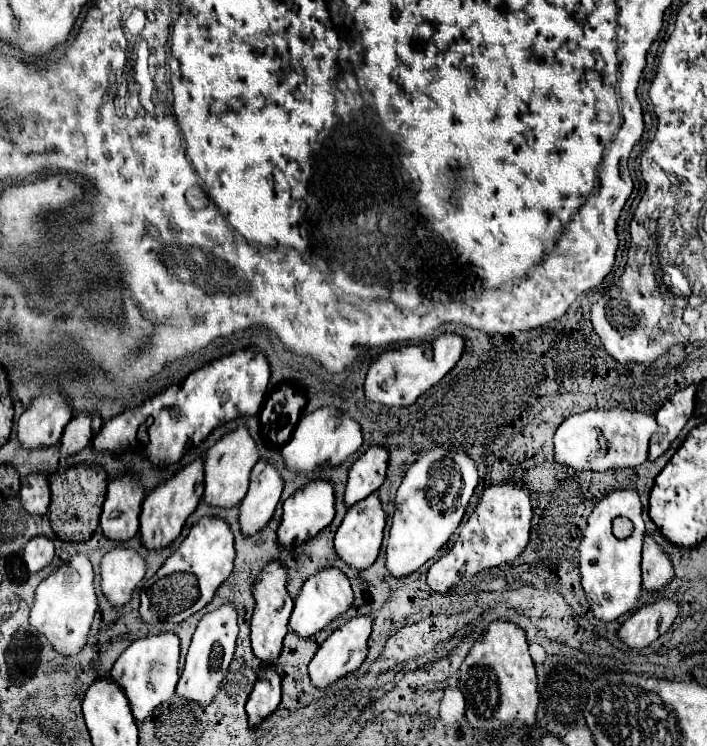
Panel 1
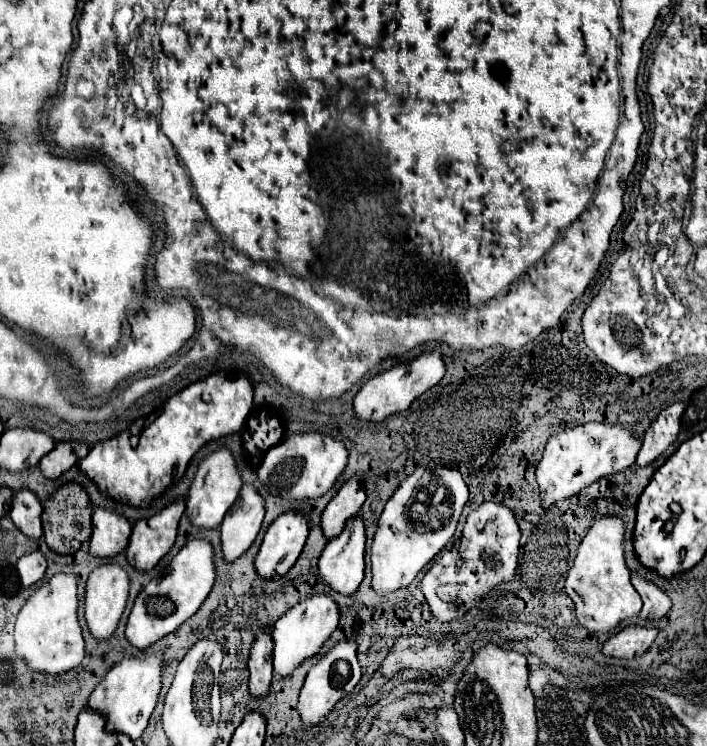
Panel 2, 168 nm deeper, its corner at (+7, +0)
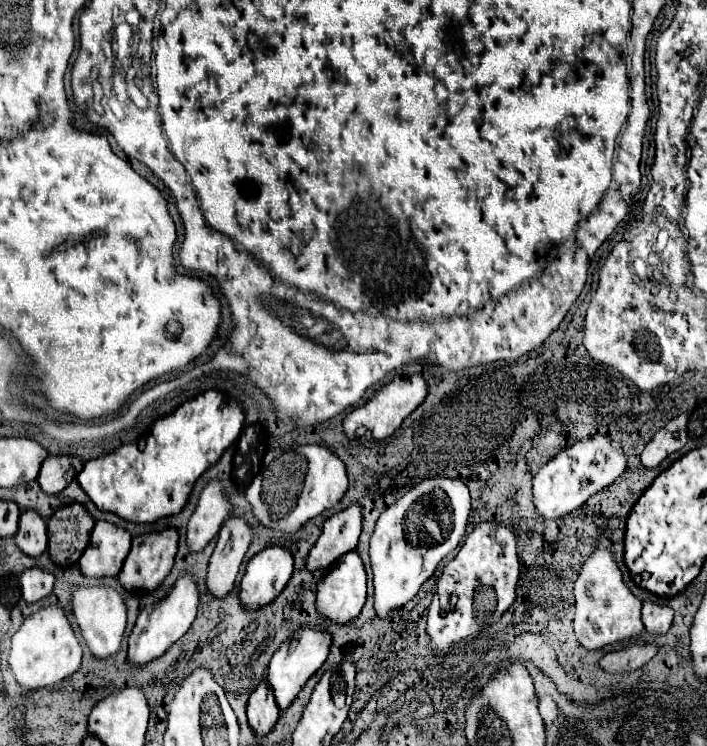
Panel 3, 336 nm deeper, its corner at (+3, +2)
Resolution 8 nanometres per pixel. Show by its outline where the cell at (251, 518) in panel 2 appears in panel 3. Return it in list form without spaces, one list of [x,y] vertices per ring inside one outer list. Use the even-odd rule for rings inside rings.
[[[231,515],[217,535],[217,547],[209,561],[207,587],[215,597],[225,597],[233,589],[241,561],[251,543],[253,529],[247,519],[243,515]]]

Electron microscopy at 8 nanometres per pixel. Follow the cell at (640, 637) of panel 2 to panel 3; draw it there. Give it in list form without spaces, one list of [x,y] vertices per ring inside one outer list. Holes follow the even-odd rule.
[[[633,643],[633,645],[627,645],[625,649],[619,649],[619,651],[611,651],[611,653],[605,653],[599,661],[601,669],[605,671],[631,671],[631,669],[639,669],[643,667],[651,657],[655,657],[657,653],[657,645],[655,643]]]

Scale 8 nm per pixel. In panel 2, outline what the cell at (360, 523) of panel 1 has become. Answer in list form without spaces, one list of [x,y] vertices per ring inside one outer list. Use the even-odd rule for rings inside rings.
[[[361,517],[351,519],[345,531],[331,539],[319,557],[319,577],[341,595],[353,595],[363,581],[365,527]]]

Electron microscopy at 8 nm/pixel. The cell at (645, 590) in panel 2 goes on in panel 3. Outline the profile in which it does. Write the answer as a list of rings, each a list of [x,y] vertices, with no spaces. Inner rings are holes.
[[[643,601],[643,625],[649,633],[667,633],[673,621],[673,609],[659,601]]]

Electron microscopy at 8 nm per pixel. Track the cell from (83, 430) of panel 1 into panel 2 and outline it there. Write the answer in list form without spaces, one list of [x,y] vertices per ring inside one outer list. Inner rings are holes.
[[[59,443],[59,445],[55,445],[55,449],[51,453],[47,453],[41,459],[39,467],[41,467],[43,477],[47,477],[47,479],[59,479],[75,463],[77,463],[77,457],[73,453],[73,445],[71,443]]]

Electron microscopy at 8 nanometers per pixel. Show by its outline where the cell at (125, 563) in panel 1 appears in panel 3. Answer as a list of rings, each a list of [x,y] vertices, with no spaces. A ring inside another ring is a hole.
[[[97,585],[97,587],[73,591],[73,615],[79,623],[79,629],[81,629],[85,643],[89,645],[89,649],[95,657],[101,659],[101,657],[109,657],[119,651],[121,639],[125,633],[127,607],[125,607],[123,597],[115,589],[105,587],[105,585]]]

